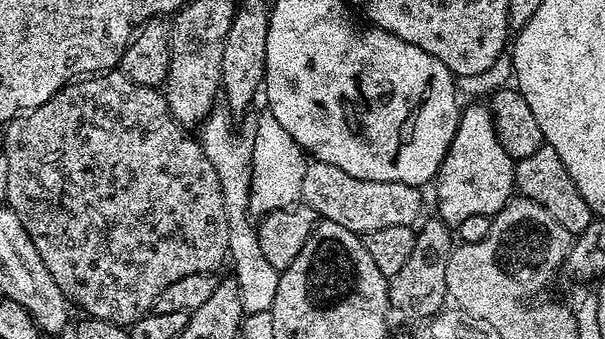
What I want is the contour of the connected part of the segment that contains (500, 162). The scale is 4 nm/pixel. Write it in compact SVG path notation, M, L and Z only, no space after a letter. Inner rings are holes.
M472 102L460 113L456 137L450 142L448 152L440 163L434 180L436 208L439 219L449 226L459 226L474 214L493 217L513 199L516 186L514 161L496 137L492 113L480 102Z

